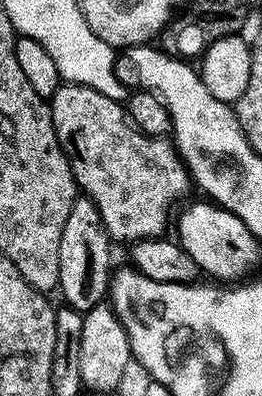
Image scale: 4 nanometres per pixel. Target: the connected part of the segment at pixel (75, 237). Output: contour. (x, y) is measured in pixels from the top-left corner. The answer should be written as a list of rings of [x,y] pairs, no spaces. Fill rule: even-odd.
[[[79,197],[72,207],[71,217],[63,229],[60,246],[60,294],[66,306],[81,314],[89,314],[104,304],[111,291],[113,268],[111,269],[111,246],[113,241],[106,233],[102,217],[96,205]],[[105,298],[105,299],[104,299]]]

